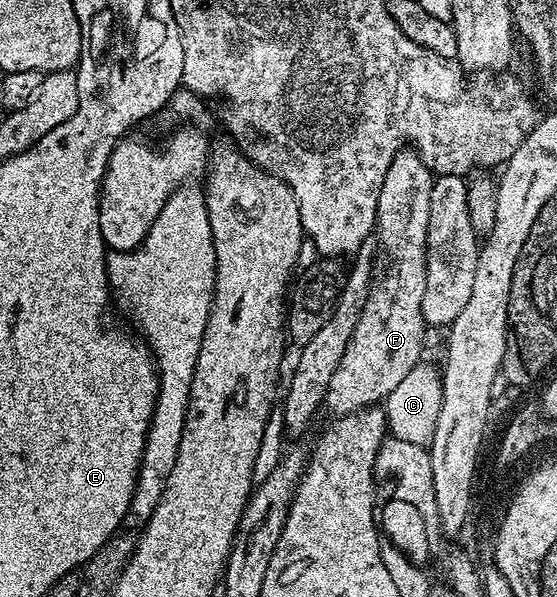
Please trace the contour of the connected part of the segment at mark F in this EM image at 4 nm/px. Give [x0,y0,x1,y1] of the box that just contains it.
[324,150,434,417]

